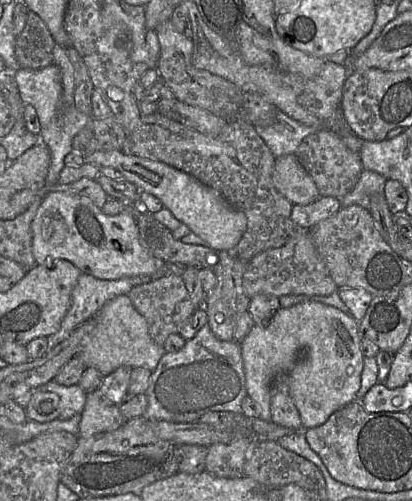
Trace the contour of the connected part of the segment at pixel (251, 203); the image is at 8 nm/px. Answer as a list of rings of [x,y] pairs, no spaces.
[[[156,113],[148,117],[142,115],[142,122],[143,124],[137,130],[126,137],[121,149],[123,154],[163,162],[181,170],[217,191],[232,207],[246,215],[247,229],[239,243],[230,250],[219,252],[219,264],[214,270],[217,283],[207,294],[204,303],[208,324],[213,334],[221,341],[232,341],[240,315],[249,309],[250,298],[244,291],[243,275],[252,258],[265,250],[282,247],[301,233],[309,232],[310,228],[303,228],[291,219],[294,204],[273,184],[272,176],[276,158],[252,124],[245,121],[229,121],[217,136],[208,136]]]

